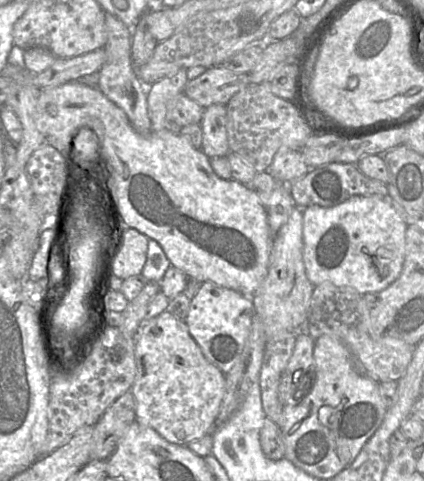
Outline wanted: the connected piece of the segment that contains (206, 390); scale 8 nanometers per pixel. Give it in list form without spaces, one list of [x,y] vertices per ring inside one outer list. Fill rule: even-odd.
[[[169,311],[145,320],[136,335],[134,356],[136,372],[131,392],[135,399],[135,421],[138,424],[154,429],[172,444],[185,446],[213,433],[225,395],[226,374],[205,358],[184,320]]]

